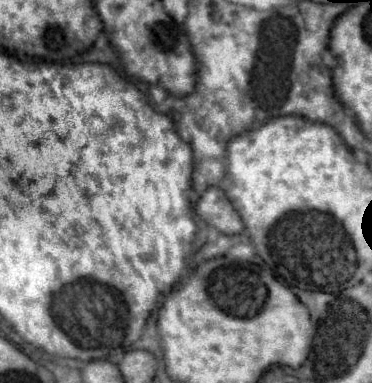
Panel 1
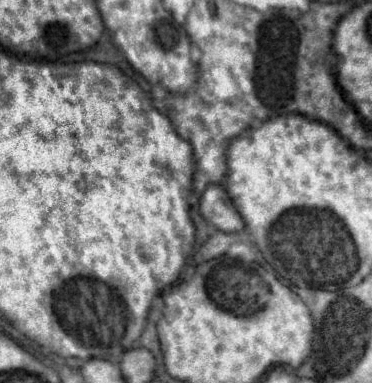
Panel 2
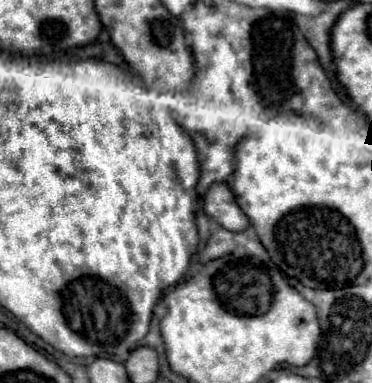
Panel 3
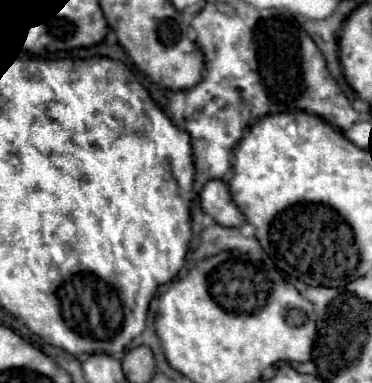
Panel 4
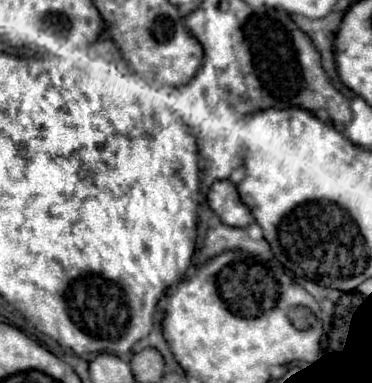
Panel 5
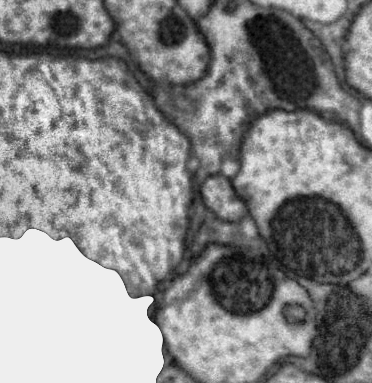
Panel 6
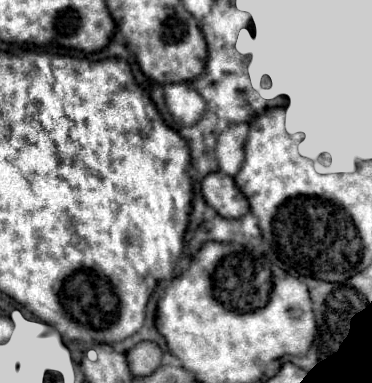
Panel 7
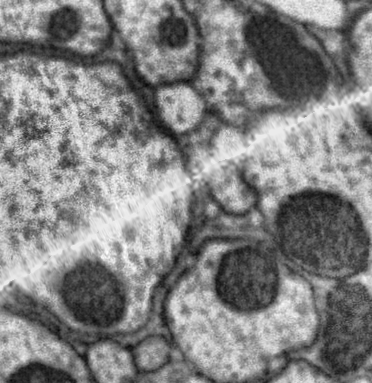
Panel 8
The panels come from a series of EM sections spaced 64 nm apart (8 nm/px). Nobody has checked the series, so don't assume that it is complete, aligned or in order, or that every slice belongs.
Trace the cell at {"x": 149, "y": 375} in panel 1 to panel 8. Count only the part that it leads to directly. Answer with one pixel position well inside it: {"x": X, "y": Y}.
{"x": 153, "y": 354}

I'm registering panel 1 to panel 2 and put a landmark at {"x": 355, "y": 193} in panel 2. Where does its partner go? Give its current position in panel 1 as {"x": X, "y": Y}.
{"x": 355, "y": 193}

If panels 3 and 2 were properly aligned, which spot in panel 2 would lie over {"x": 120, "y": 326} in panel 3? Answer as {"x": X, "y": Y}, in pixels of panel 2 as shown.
{"x": 115, "y": 325}

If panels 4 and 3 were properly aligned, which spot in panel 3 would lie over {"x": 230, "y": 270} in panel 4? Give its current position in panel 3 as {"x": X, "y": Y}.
{"x": 235, "y": 271}

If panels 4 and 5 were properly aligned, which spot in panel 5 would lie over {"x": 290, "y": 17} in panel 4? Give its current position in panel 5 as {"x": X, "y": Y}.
{"x": 283, "y": 14}

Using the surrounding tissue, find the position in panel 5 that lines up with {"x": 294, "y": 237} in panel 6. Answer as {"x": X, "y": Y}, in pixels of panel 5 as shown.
{"x": 301, "y": 240}

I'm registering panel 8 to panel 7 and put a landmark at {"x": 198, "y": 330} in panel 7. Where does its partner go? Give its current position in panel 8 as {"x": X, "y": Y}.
{"x": 203, "y": 328}

